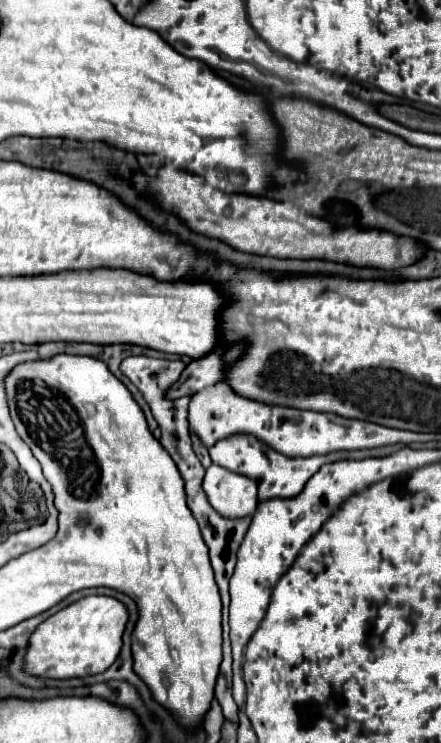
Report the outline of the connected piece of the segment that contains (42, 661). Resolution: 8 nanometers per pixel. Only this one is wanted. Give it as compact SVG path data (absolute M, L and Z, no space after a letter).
M85 596L63 610L55 612L49 620L41 622L29 636L23 670L37 678L67 680L83 678L105 672L119 656L121 636L127 624L125 606L111 596Z

